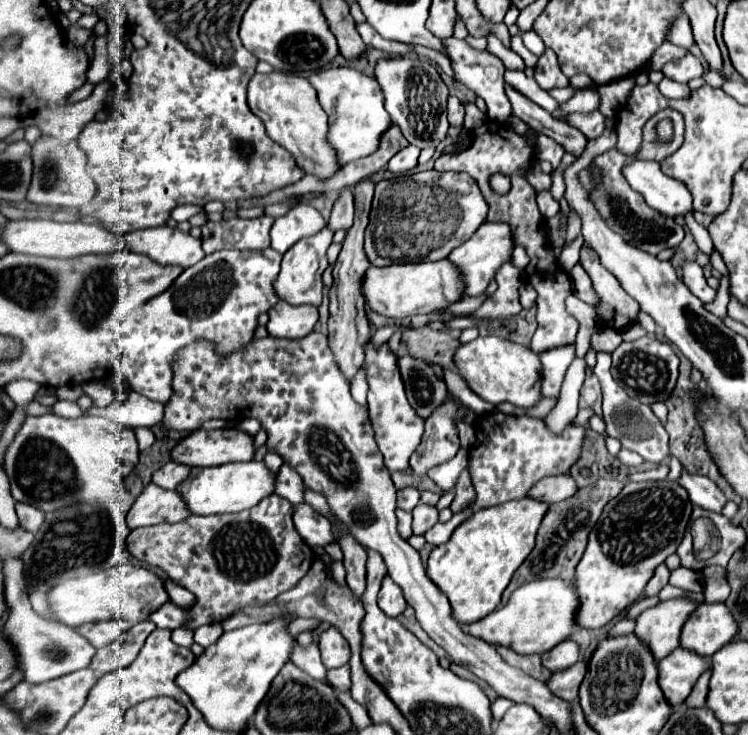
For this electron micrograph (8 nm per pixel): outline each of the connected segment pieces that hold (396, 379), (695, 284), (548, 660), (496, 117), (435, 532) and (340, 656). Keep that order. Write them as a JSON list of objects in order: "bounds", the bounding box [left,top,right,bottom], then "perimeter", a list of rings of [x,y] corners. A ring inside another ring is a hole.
[{"bounds":[365,345,425,471],"perimeter":[[[367,345],[367,357],[365,363],[369,363],[369,415],[375,429],[375,441],[379,445],[379,451],[385,457],[385,465],[389,471],[405,471],[409,469],[409,459],[415,453],[417,445],[423,437],[425,419],[417,415],[417,411],[409,405],[405,397],[405,389],[401,385],[401,375],[397,371],[397,359],[393,353],[389,353],[389,347],[379,347],[379,351],[371,351],[371,345]]]},{"bounds":[683,261,715,303],"perimeter":[[[695,261],[683,265],[683,281],[703,303],[711,303],[715,299],[715,289],[707,285],[703,269]]]},{"bounds":[541,639,579,671],"perimeter":[[[565,639],[557,647],[553,647],[553,651],[547,651],[545,655],[541,655],[541,661],[551,671],[567,669],[567,667],[575,665],[577,659],[579,659],[579,645],[571,639]]]},{"bounds":[443,37,511,123],"perimeter":[[[455,37],[451,39],[445,39],[443,41],[447,51],[449,51],[449,57],[451,57],[451,65],[453,65],[453,71],[457,75],[457,79],[467,85],[471,91],[475,91],[479,97],[485,99],[487,103],[487,117],[491,121],[497,121],[497,123],[505,123],[509,117],[511,117],[511,103],[507,99],[507,93],[505,93],[505,65],[503,61],[489,53],[489,51],[477,51],[473,49],[471,45],[467,45],[465,41],[459,41]]]},{"bounds":[425,508,473,545],"perimeter":[[[467,508],[460,514],[453,514],[452,518],[447,522],[437,522],[437,525],[435,525],[433,529],[429,529],[429,531],[425,533],[427,543],[431,543],[431,545],[441,545],[441,543],[449,541],[451,533],[455,531],[455,527],[457,527],[457,525],[461,525],[461,521],[465,521],[472,513],[473,510],[471,508]]]},{"bounds":[319,627,351,669],"perimeter":[[[329,627],[321,633],[319,649],[321,649],[321,661],[327,669],[341,667],[351,657],[349,643],[347,643],[347,639],[343,639],[343,635],[341,635],[341,631],[337,631],[337,627]]]}]

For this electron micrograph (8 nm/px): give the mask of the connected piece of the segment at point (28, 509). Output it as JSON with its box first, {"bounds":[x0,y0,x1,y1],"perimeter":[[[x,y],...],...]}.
{"bounds":[15,503,45,533],"perimeter":[[[17,503],[17,505],[15,505],[15,509],[17,509],[19,525],[21,525],[21,527],[25,527],[27,531],[37,533],[37,529],[41,527],[41,523],[43,523],[43,519],[45,519],[45,513],[43,513],[41,509],[37,509],[37,507],[33,507],[33,505],[29,505],[29,503]]]}

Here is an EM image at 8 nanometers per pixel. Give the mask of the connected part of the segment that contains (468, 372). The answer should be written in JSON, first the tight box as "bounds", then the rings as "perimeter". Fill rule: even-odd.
{"bounds":[455,337,543,409],"perimeter":[[[477,337],[475,341],[465,343],[457,349],[455,363],[457,363],[459,375],[469,383],[469,387],[481,399],[493,405],[511,403],[515,407],[531,409],[543,399],[541,385],[539,385],[543,365],[529,347],[511,343],[499,337]]]}

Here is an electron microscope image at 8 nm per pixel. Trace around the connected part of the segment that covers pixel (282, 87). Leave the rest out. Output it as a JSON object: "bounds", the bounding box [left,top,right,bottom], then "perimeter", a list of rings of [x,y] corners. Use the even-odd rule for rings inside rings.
{"bounds":[247,71,339,179],"perimeter":[[[273,71],[269,75],[255,73],[247,89],[247,103],[251,111],[265,123],[269,137],[285,147],[307,173],[325,179],[339,169],[335,151],[325,143],[327,115],[317,103],[317,93],[305,77],[287,75],[281,71]]]}

